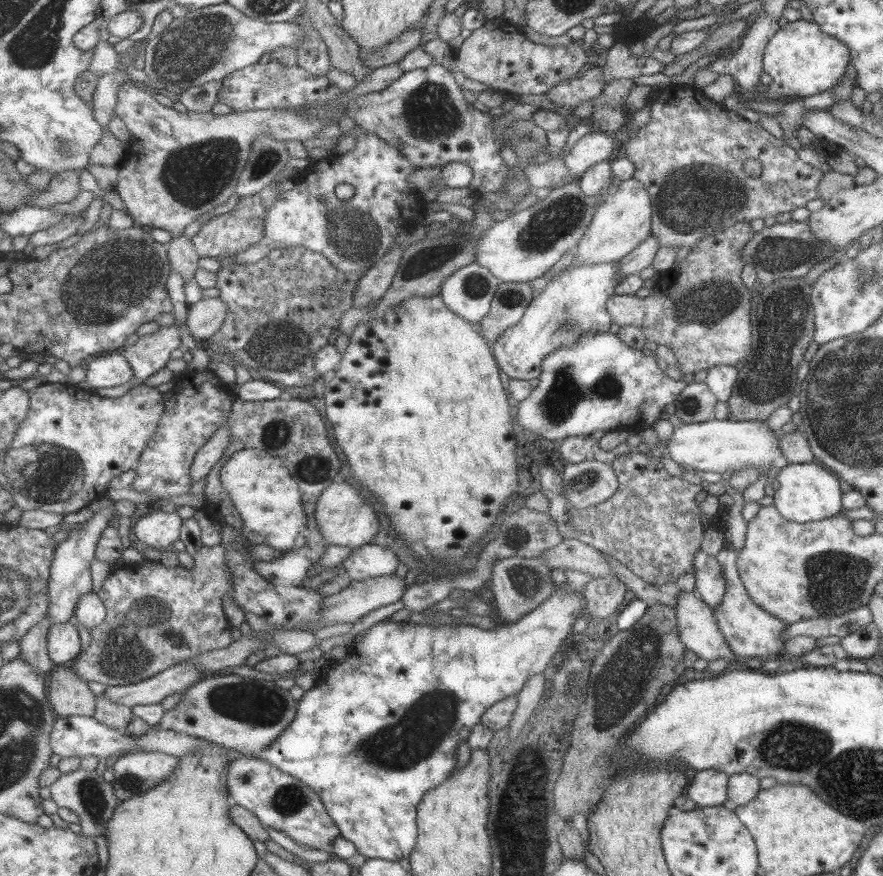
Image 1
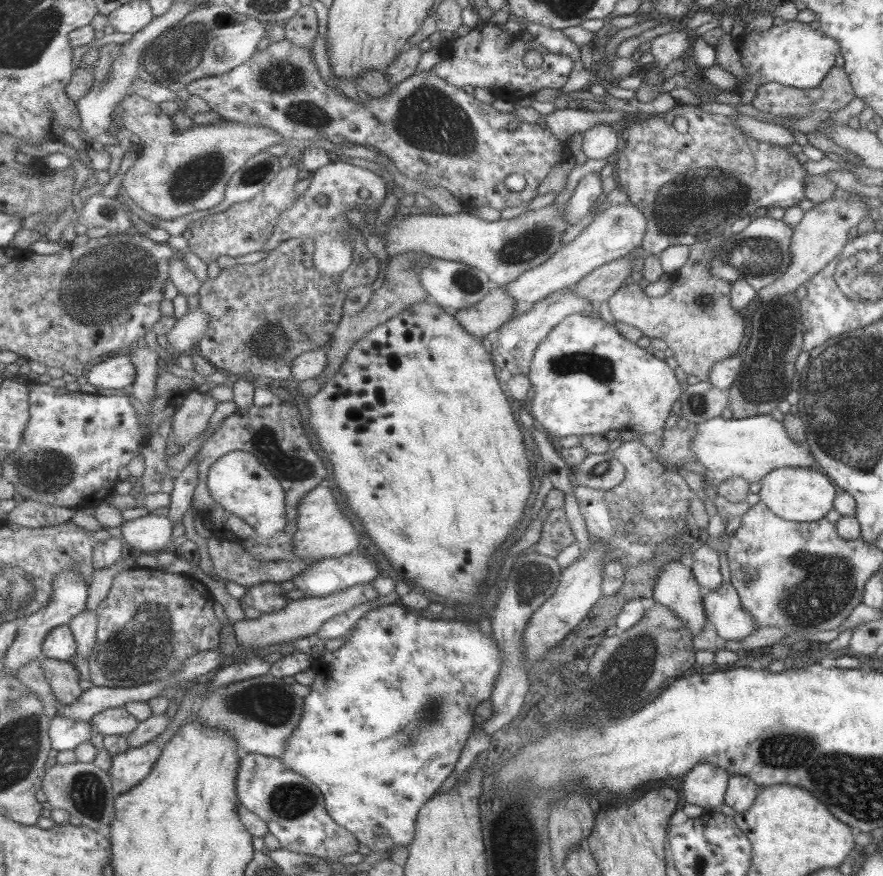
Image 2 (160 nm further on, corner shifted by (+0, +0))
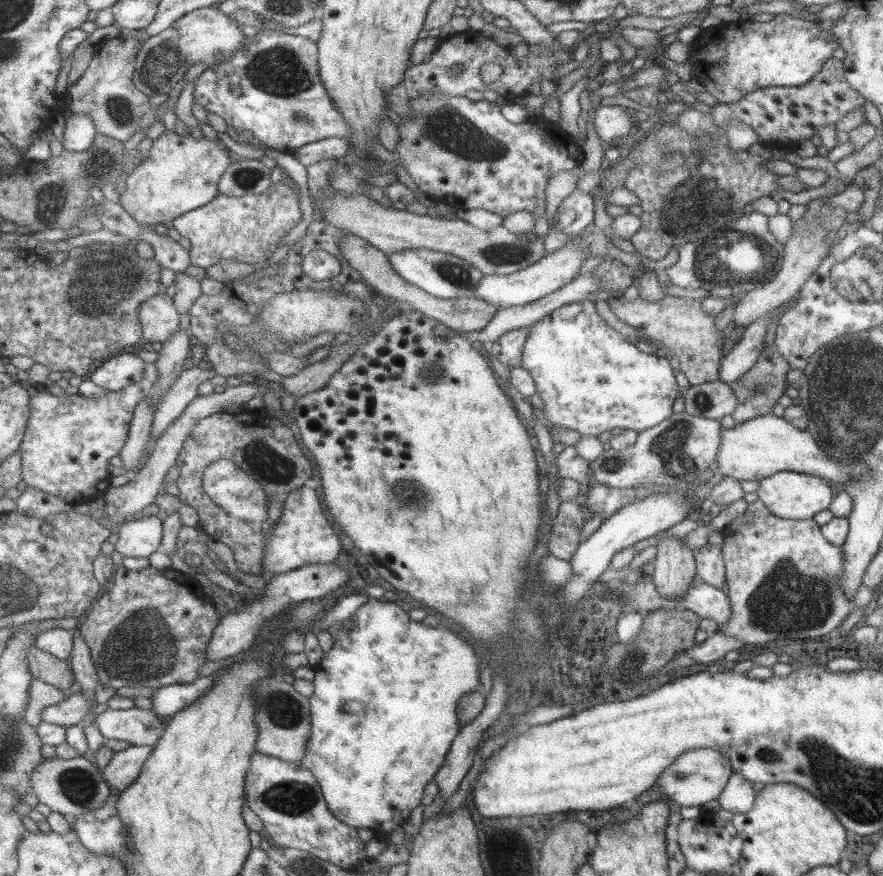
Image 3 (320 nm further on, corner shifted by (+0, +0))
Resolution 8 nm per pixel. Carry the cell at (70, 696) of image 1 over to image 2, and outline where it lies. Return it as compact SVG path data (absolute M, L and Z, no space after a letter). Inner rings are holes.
M43 656L42 667L61 704L68 706L83 694L79 686L82 677L72 662Z

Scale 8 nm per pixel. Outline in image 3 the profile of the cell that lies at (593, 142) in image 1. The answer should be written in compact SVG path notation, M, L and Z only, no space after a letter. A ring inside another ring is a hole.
M598 105L594 110L594 130L603 147L611 146L631 128L631 117L620 105Z

